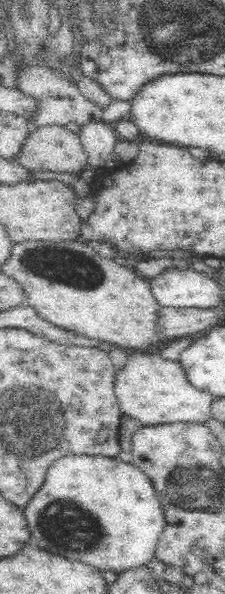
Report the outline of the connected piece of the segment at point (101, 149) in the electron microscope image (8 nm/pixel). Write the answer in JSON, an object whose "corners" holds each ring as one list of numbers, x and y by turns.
{"corners":[[102,121,82,125,79,135,93,171,105,166,120,139,115,126]]}

